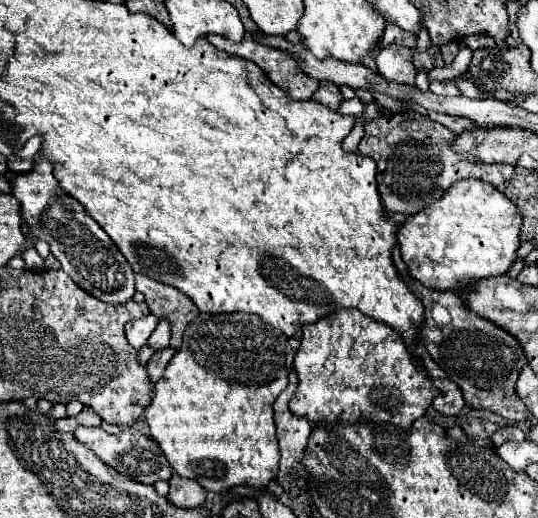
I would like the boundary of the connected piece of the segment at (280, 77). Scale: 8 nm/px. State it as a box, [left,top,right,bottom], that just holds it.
[207,33,319,101]

